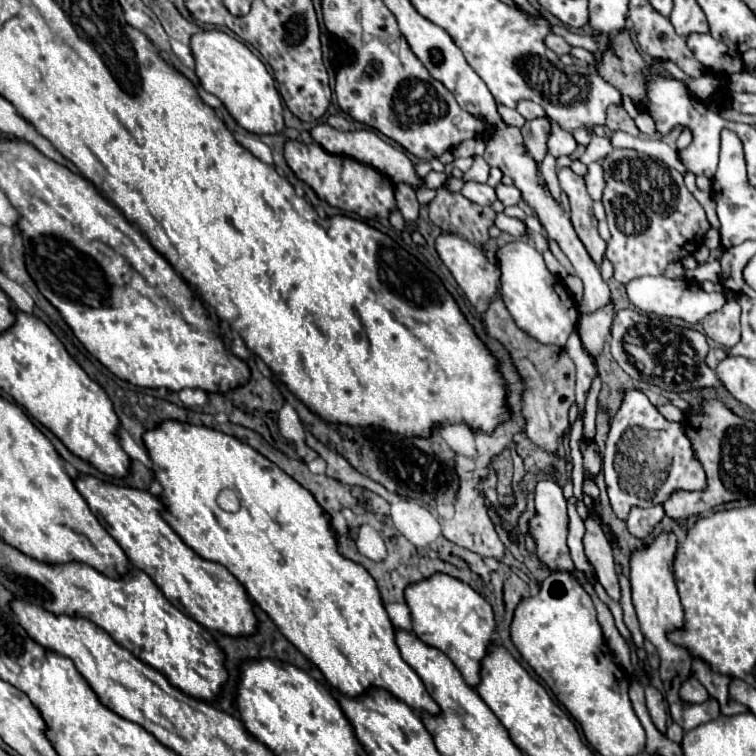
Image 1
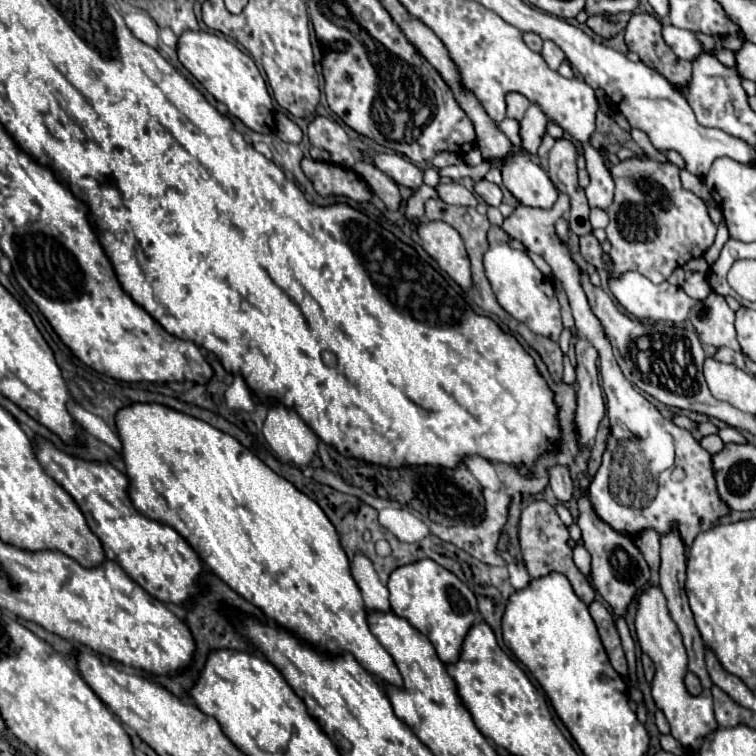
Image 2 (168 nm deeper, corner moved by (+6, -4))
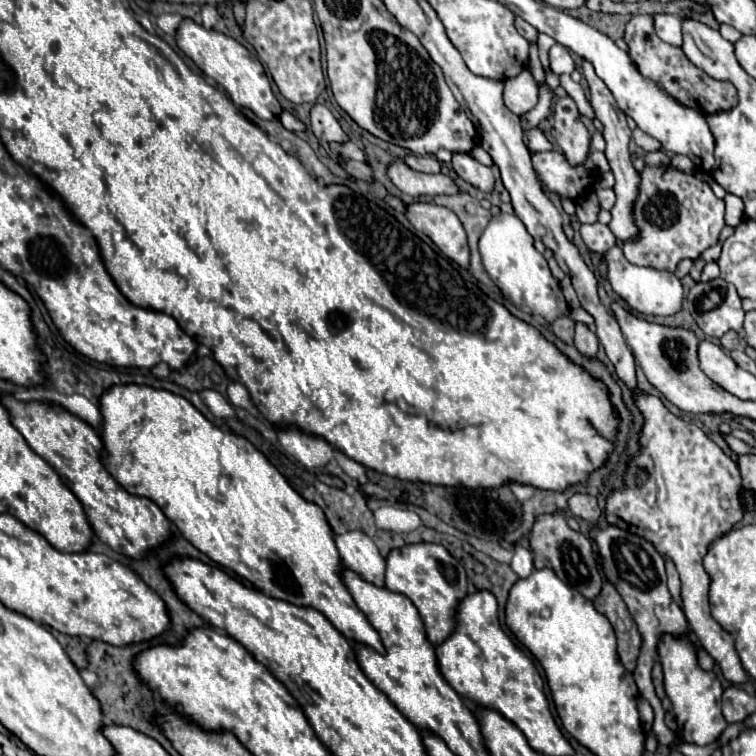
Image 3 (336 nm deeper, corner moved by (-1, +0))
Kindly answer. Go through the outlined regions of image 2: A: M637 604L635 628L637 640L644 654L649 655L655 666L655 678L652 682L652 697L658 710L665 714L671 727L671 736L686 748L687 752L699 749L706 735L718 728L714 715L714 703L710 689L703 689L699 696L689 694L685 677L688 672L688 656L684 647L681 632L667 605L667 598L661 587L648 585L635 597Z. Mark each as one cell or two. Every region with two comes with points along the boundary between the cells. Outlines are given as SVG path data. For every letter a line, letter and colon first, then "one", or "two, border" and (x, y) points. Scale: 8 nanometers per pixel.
A: one

